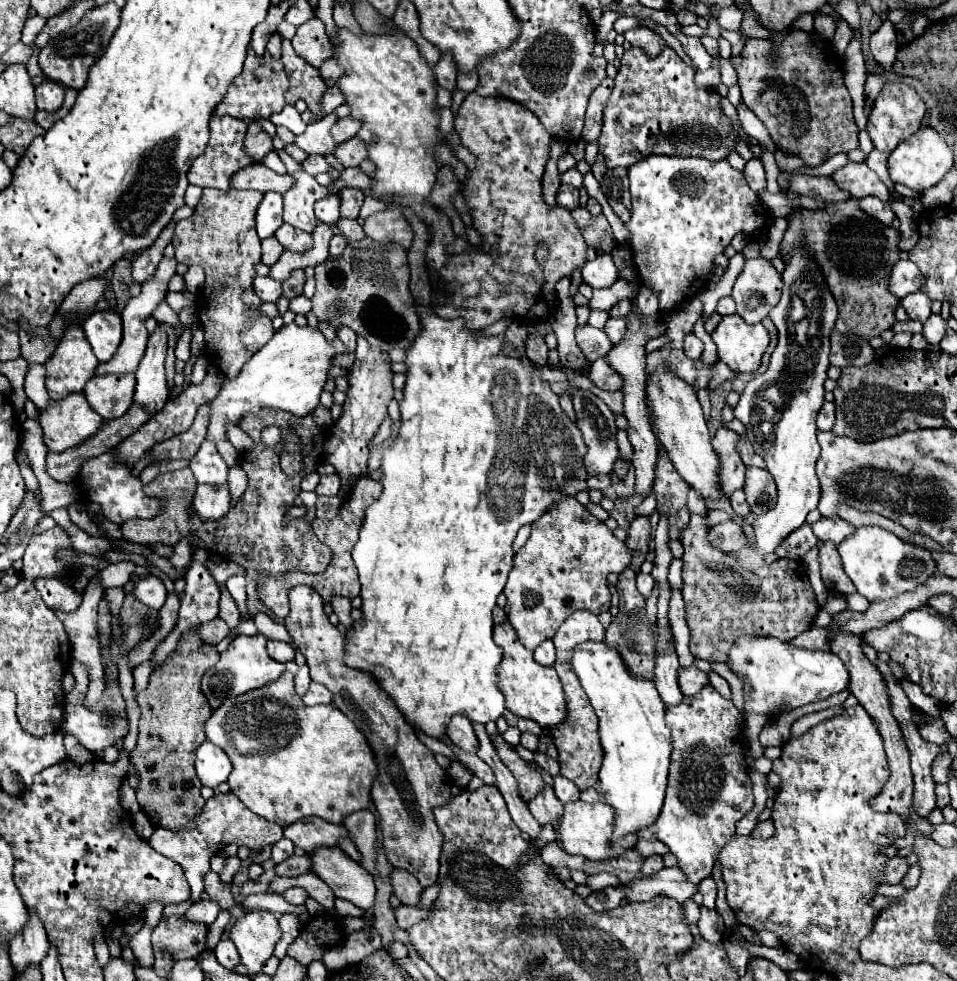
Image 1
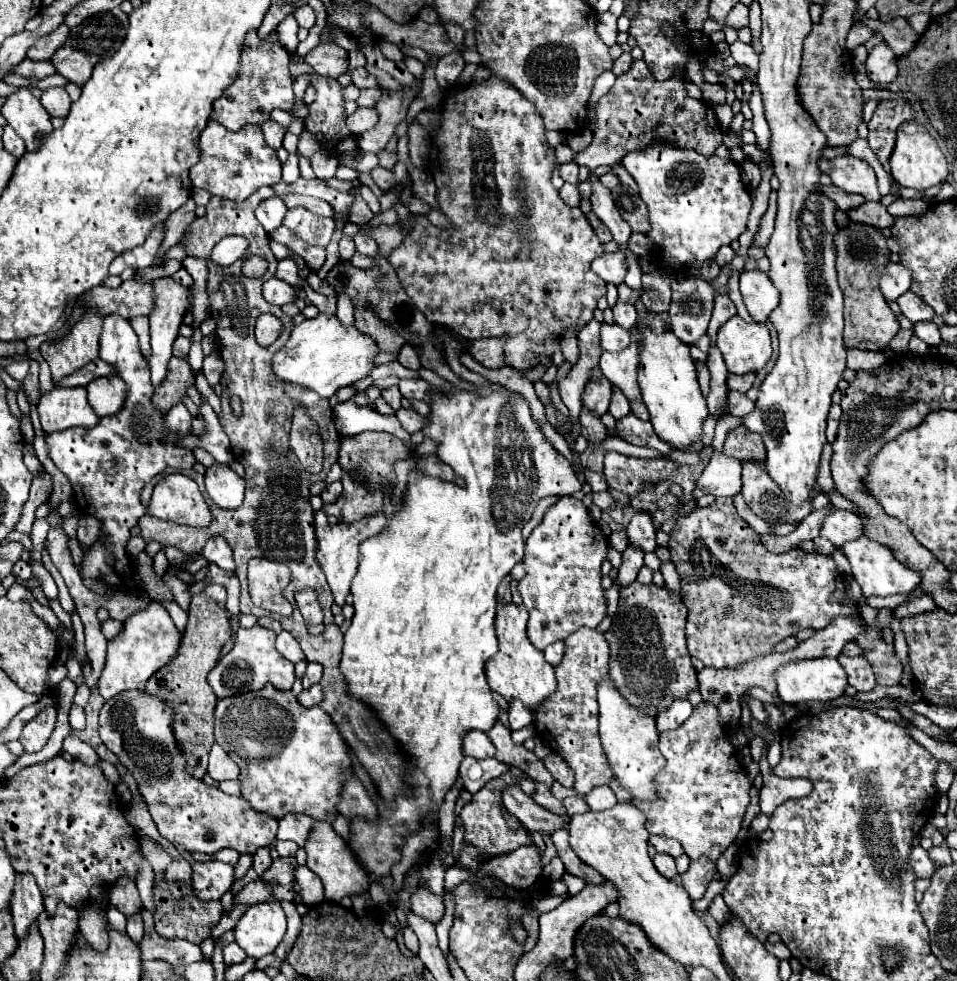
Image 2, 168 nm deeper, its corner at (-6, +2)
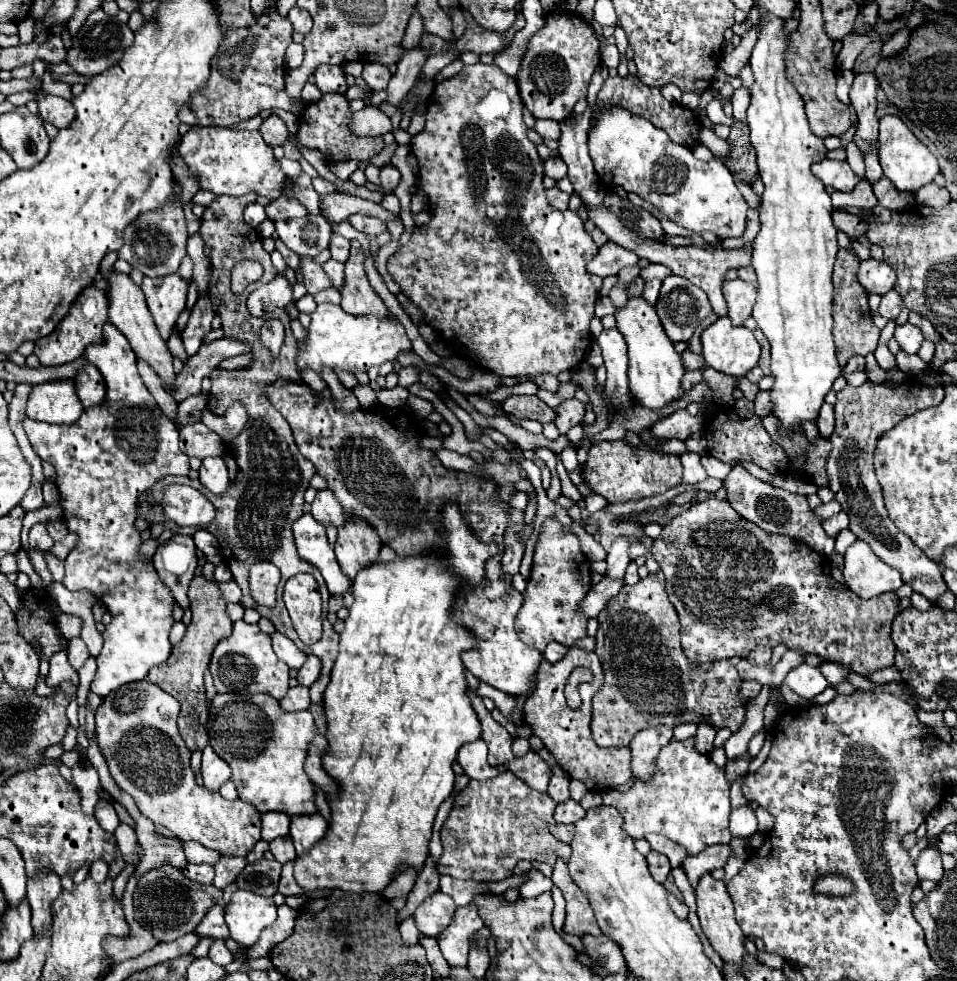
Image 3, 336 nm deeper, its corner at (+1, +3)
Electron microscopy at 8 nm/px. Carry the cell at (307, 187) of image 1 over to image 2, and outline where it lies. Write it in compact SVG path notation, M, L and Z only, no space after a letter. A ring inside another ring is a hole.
M303 207L287 211L283 225L287 229L291 229L293 235L303 239L305 243L317 245L317 247L327 247L327 243L333 235L333 229L335 229L333 218L313 215L311 211L307 211Z

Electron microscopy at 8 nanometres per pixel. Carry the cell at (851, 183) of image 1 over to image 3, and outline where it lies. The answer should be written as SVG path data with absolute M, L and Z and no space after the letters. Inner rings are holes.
M824 158L822 162L816 162L812 166L812 172L816 178L824 182L824 186L832 186L834 190L842 190L842 192L852 190L860 182L860 178L856 176L856 172L850 168L846 160Z

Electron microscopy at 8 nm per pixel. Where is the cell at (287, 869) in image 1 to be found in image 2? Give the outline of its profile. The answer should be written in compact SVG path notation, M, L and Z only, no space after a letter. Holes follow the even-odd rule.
M279 857L273 861L273 865L259 877L263 883L267 883L271 895L277 901L293 901L293 871L297 863L295 857Z

